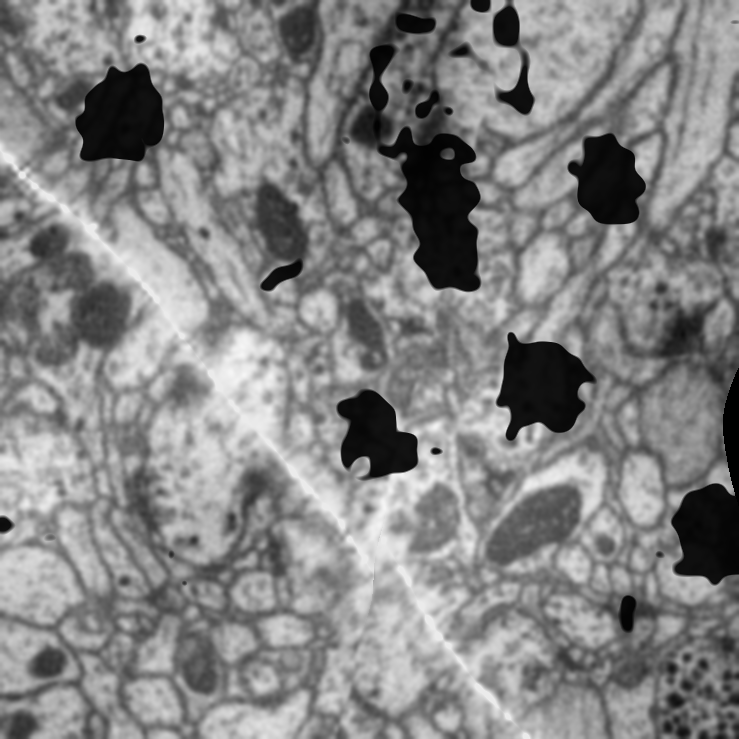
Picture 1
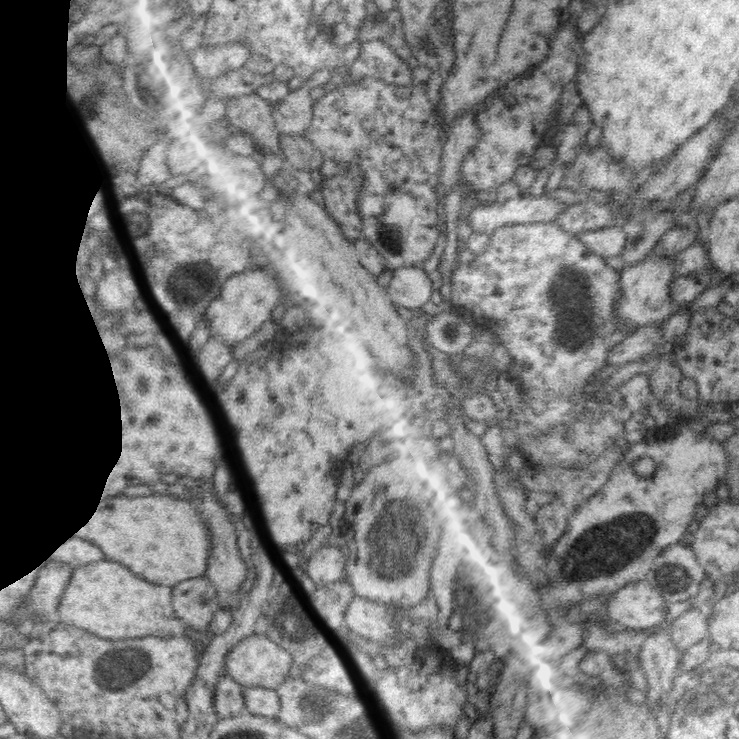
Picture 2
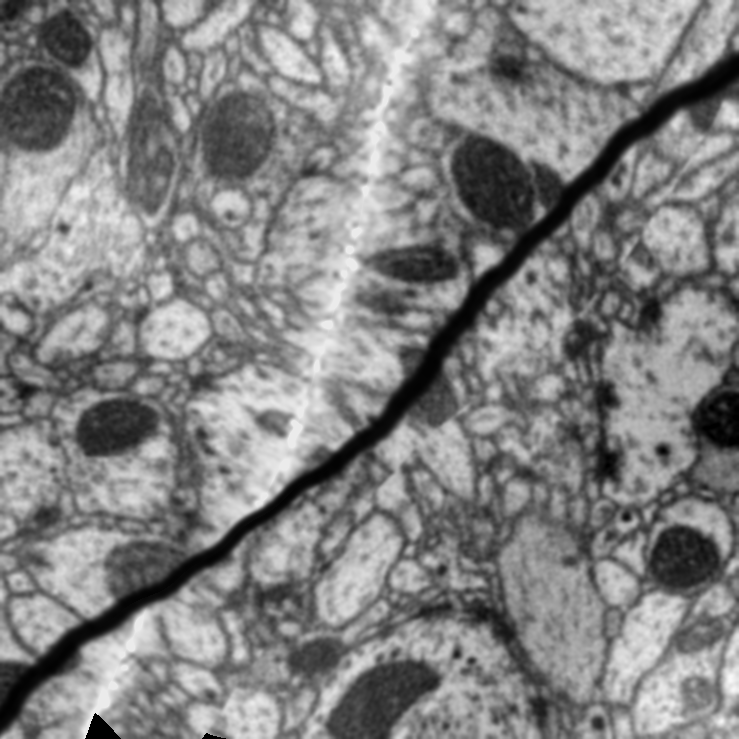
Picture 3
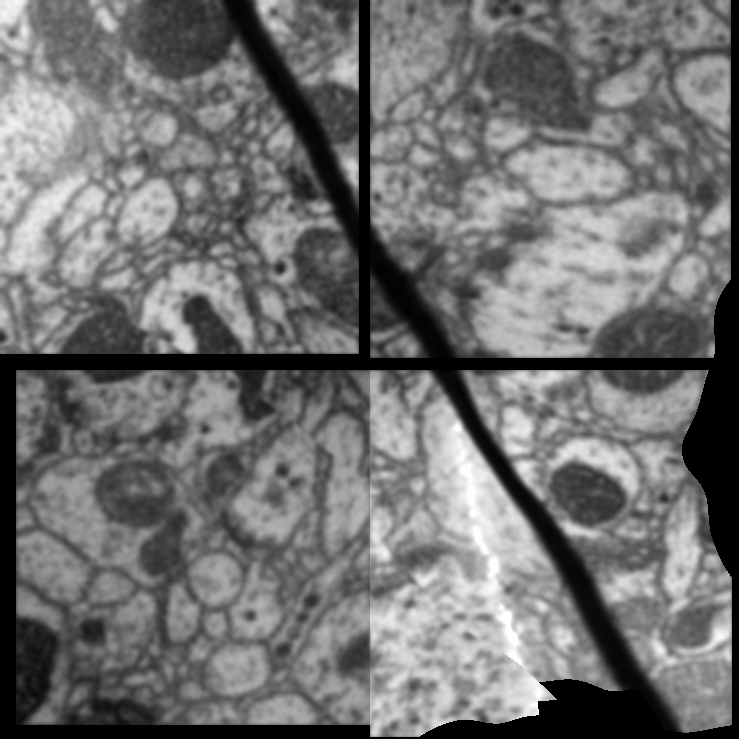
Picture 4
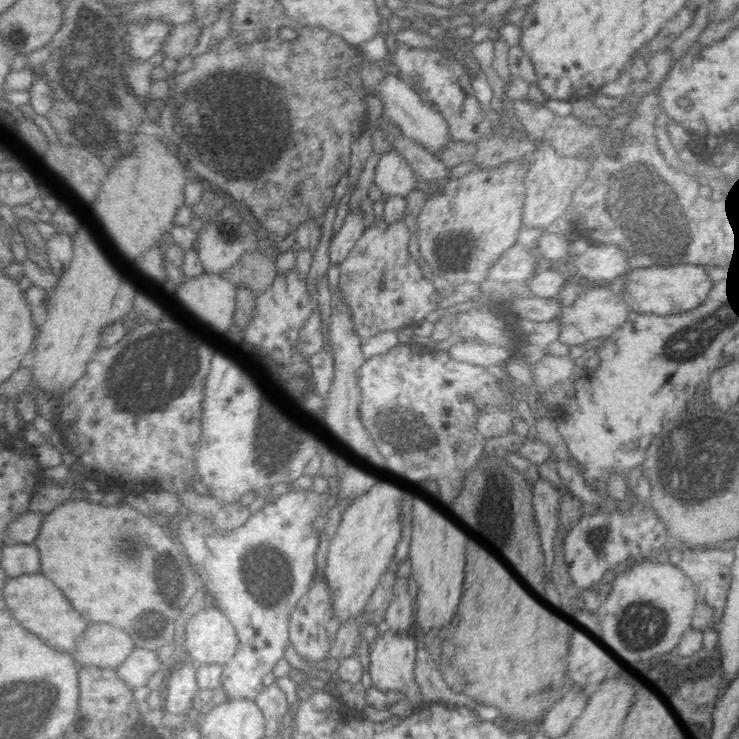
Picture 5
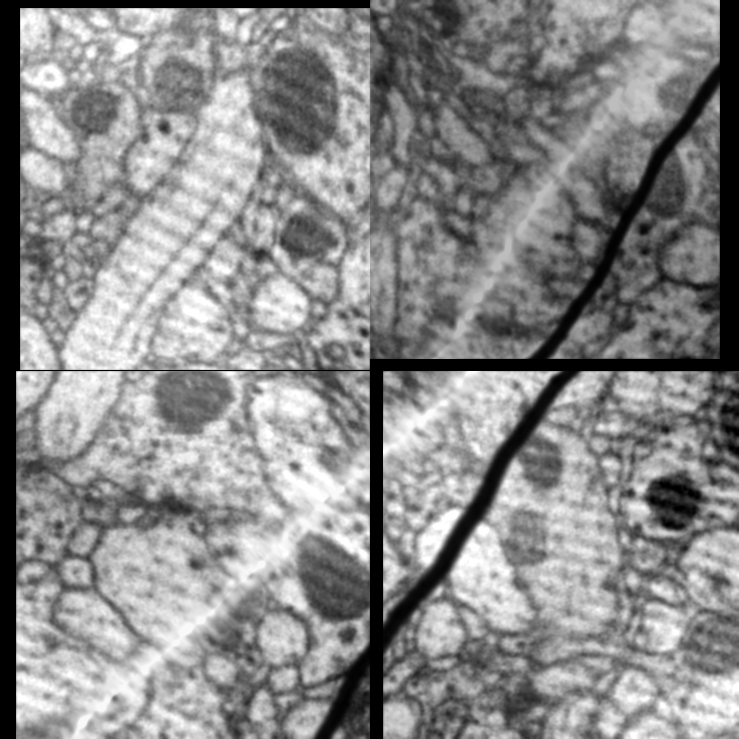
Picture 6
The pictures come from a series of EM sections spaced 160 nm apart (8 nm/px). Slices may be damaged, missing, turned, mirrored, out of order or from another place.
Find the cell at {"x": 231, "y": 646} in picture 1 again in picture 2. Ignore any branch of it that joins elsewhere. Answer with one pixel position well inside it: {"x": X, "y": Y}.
{"x": 327, "y": 609}

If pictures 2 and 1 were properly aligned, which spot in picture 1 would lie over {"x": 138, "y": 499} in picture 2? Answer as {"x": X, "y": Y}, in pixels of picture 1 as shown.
{"x": 25, "y": 547}

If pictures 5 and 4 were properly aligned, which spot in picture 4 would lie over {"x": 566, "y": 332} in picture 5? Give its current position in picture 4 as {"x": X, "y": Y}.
{"x": 466, "y": 220}

